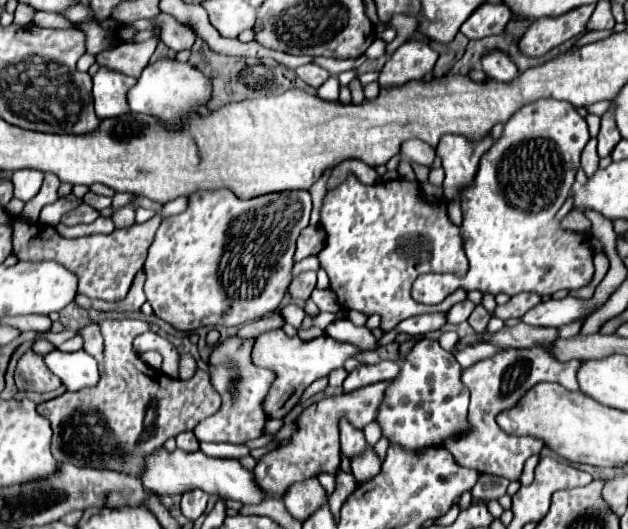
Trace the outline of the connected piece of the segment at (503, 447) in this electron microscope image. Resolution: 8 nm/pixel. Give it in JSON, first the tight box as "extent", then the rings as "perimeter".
{"extent":[442,344,582,480],"perimeter":[[[546,344],[542,348],[504,350],[504,352],[498,352],[496,356],[484,358],[464,370],[464,386],[470,390],[470,408],[468,408],[470,430],[464,432],[462,436],[454,436],[454,440],[442,442],[442,448],[446,448],[458,464],[462,464],[464,468],[474,468],[478,472],[504,476],[508,480],[520,478],[524,462],[532,454],[538,454],[542,450],[544,442],[538,438],[532,438],[532,436],[506,434],[496,424],[496,416],[502,410],[516,408],[522,402],[524,394],[540,382],[554,382],[554,384],[566,386],[568,390],[580,392],[576,374],[578,374],[578,368],[582,362],[580,360],[568,360],[568,362],[554,360],[554,354],[550,352],[550,348],[552,348],[552,344]]]}

